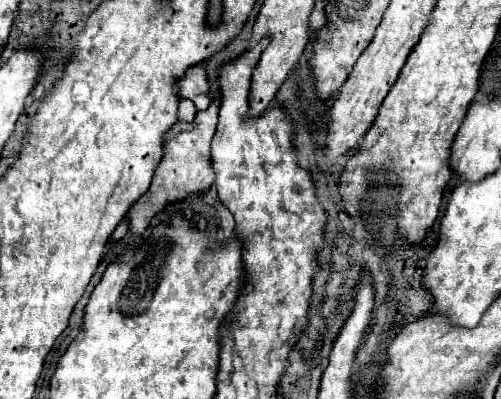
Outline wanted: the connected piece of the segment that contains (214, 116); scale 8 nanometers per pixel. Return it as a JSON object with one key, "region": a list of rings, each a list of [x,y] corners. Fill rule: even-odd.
{"region":[[[214,101],[206,111],[196,113],[196,119],[188,125],[184,121],[178,121],[164,137],[164,157],[154,173],[150,189],[130,207],[130,233],[142,235],[142,231],[148,227],[150,219],[164,209],[164,205],[172,201],[180,201],[190,193],[204,193],[214,183],[214,171],[198,171],[198,157],[210,159],[210,141],[214,137],[218,123],[218,101]]]}

